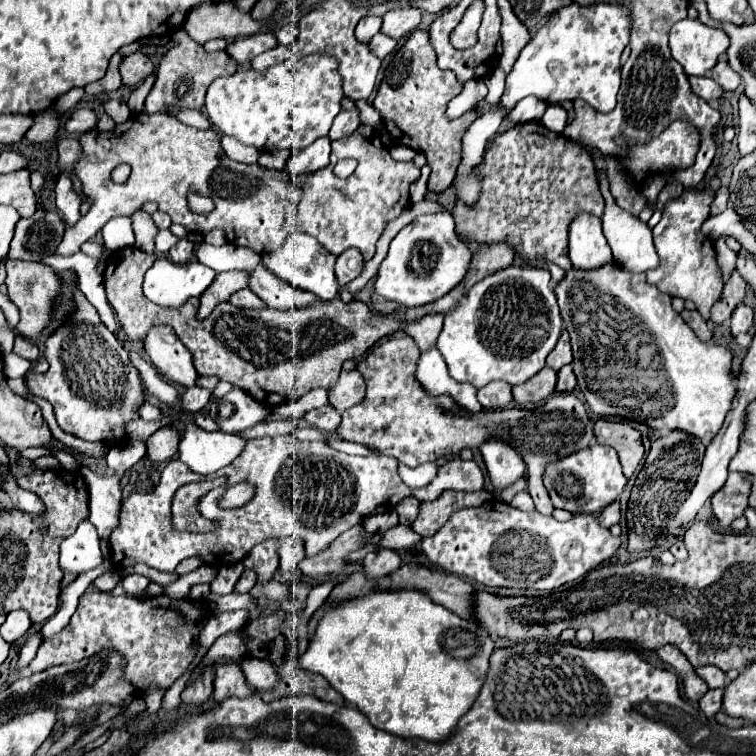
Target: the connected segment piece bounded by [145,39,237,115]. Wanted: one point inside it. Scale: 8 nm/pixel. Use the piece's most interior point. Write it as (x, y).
(184, 74)

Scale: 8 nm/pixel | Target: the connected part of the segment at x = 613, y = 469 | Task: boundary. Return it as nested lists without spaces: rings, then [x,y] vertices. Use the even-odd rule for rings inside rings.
[[[599,443],[575,451],[555,463],[547,463],[543,473],[543,485],[547,487],[553,507],[571,513],[597,513],[621,495],[625,483],[627,479],[621,471],[621,463],[615,455],[615,449]]]

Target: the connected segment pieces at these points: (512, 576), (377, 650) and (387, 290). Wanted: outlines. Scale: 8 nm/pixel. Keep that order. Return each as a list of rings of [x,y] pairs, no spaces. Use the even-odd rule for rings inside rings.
[[[491,499],[479,507],[455,511],[439,533],[425,537],[421,547],[425,557],[447,573],[475,579],[485,587],[509,587],[509,589],[541,589],[553,591],[565,583],[581,579],[603,561],[611,559],[619,549],[621,539],[613,537],[609,529],[603,529],[595,515],[573,515],[569,521],[559,523],[553,517],[539,511],[521,511],[503,501]]]
[[[399,589],[375,591],[327,607],[299,663],[307,671],[323,675],[347,703],[367,715],[373,727],[397,737],[443,741],[455,729],[461,715],[473,705],[489,669],[491,653],[493,639],[481,625],[473,625],[443,605],[433,603],[425,591]]]
[[[441,211],[435,215],[421,215],[401,229],[391,241],[377,273],[375,291],[385,299],[397,301],[405,307],[427,305],[449,293],[465,277],[471,255],[473,253],[455,233],[455,221],[451,213]]]

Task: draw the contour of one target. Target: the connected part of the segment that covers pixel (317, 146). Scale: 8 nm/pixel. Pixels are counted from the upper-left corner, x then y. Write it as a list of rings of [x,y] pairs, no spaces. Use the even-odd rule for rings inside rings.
[[[321,137],[315,143],[311,143],[309,147],[301,149],[299,153],[293,153],[287,161],[285,171],[295,179],[303,173],[311,173],[311,171],[319,171],[319,169],[327,167],[329,151],[331,151],[329,145],[331,145],[331,141],[327,137]]]

